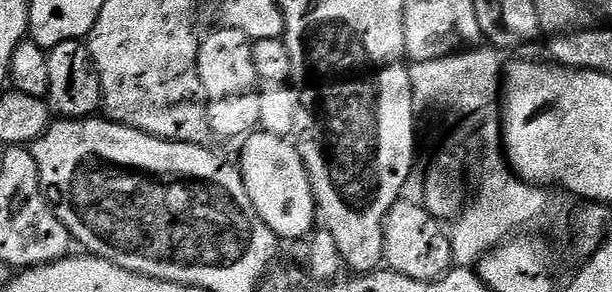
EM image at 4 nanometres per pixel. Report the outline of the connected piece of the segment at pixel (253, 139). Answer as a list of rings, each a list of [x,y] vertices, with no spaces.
[[[254,132],[244,139],[245,147],[241,150],[241,162],[239,169],[241,175],[245,177],[245,187],[253,198],[253,203],[259,207],[261,218],[269,225],[269,229],[277,235],[278,239],[285,238],[305,238],[313,230],[313,221],[318,221],[319,211],[317,208],[317,197],[313,195],[313,185],[309,179],[309,173],[301,153],[297,151],[296,145],[292,141],[276,138],[274,134],[264,132]]]

